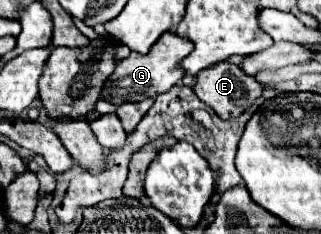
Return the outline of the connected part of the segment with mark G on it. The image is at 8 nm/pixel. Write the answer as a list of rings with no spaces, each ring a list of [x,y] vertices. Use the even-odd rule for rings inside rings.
[[[174,32],[162,34],[152,50],[148,54],[138,54],[138,52],[130,52],[128,58],[120,60],[116,70],[110,74],[110,78],[106,80],[100,96],[104,100],[108,100],[114,106],[120,106],[124,102],[140,102],[148,96],[156,96],[162,94],[166,90],[170,90],[172,86],[178,84],[178,80],[184,76],[184,70],[180,70],[178,62],[182,58],[186,58],[192,52],[192,44],[180,36],[176,36]]]

